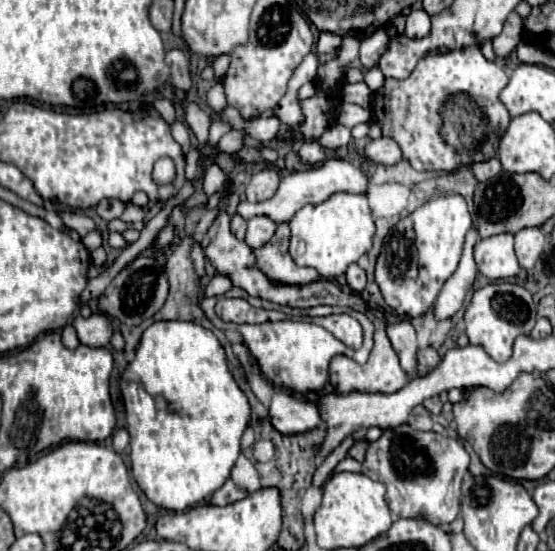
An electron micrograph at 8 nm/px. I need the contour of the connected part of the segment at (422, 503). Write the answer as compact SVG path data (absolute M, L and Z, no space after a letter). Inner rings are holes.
M403 427L383 429L381 437L369 443L363 461L363 475L387 487L385 499L397 517L425 517L433 525L449 525L461 507L461 481L469 467L469 455L461 441L435 431Z

